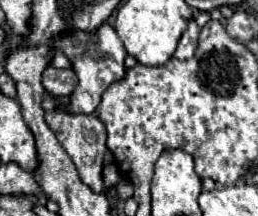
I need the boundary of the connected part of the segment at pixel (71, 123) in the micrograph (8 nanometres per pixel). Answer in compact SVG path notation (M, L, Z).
M44 93L44 97L42 97L42 107L44 107L44 113L46 113L48 127L54 131L56 139L60 141L60 145L66 149L66 153L76 163L80 179L86 185L90 185L90 189L96 191L96 193L104 191L104 185L102 185L102 163L104 163L104 153L108 149L106 147L106 127L104 127L104 123L94 113L84 115L84 113L66 113L66 111L62 111L60 103L56 101L56 97L52 97L48 93Z

